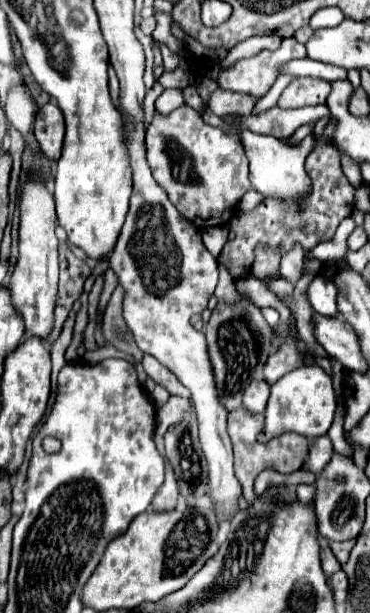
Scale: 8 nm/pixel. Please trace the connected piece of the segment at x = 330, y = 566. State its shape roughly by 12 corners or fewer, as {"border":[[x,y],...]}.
{"border":[[320,541],[320,561],[326,577],[340,571],[328,541]]}

